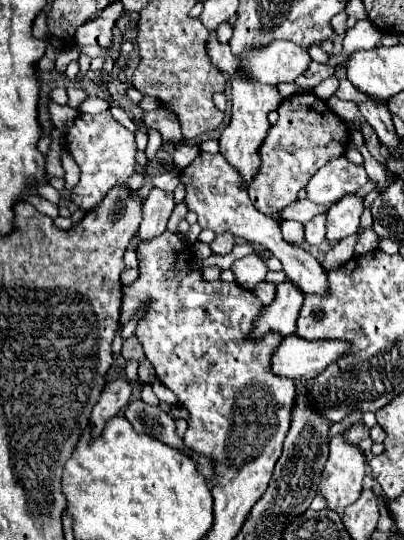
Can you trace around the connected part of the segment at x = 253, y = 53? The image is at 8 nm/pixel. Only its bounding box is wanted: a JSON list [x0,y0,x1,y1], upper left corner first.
[207,31,311,85]

